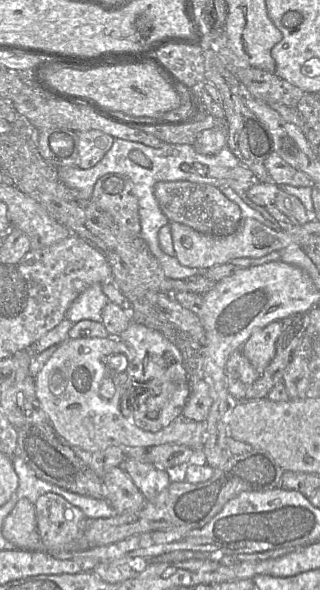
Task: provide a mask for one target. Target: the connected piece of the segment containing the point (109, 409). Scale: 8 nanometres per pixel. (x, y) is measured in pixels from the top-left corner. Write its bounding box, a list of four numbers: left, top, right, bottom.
[35,338,204,465]

